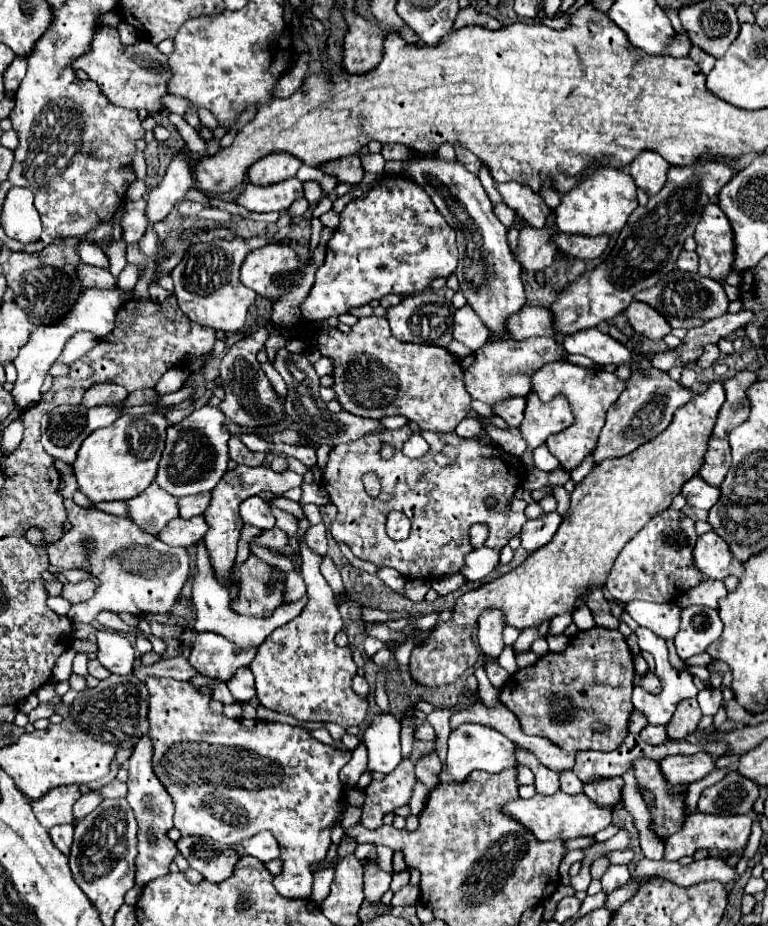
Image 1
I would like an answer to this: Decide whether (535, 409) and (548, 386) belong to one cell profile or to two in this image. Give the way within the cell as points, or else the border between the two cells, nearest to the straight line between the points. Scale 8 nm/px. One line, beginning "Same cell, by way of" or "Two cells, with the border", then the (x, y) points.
Two cells, with the border (532, 390), (545, 403), (552, 401), (556, 395), (564, 395), (569, 401), (575, 420)

